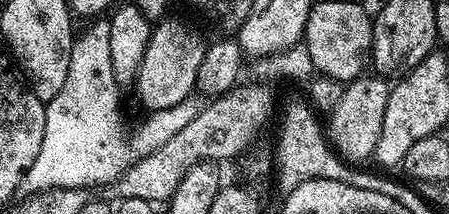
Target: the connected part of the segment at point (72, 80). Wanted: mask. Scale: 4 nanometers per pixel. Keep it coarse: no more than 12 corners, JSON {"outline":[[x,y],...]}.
{"outline":[[109,22],[71,47],[43,147],[17,193],[96,190],[207,101],[190,95],[121,138]]}

